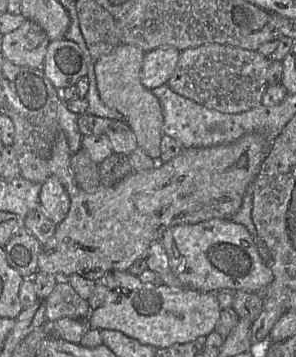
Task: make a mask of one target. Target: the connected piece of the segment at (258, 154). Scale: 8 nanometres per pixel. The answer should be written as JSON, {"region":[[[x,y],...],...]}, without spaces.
{"region":[[[59,127],[58,135],[51,149],[48,165],[51,176],[55,176],[65,188],[70,198],[70,208],[66,217],[57,224],[54,235],[45,244],[43,244],[42,251],[38,258],[38,272],[46,272],[64,276],[78,274],[86,279],[99,281],[108,272],[127,271],[127,269],[136,261],[144,260],[147,256],[151,243],[159,241],[162,232],[167,228],[180,224],[197,224],[214,218],[231,220],[242,206],[245,192],[257,176],[262,162],[268,153],[270,145],[271,141],[268,141],[265,136],[258,133],[249,133],[228,144],[183,149],[178,156],[165,163],[159,162],[159,167],[156,167],[150,171],[133,172],[114,186],[101,187],[99,185],[96,190],[86,192],[80,189],[74,180],[72,171],[70,169],[70,160],[73,155],[68,149],[65,134]]]}

